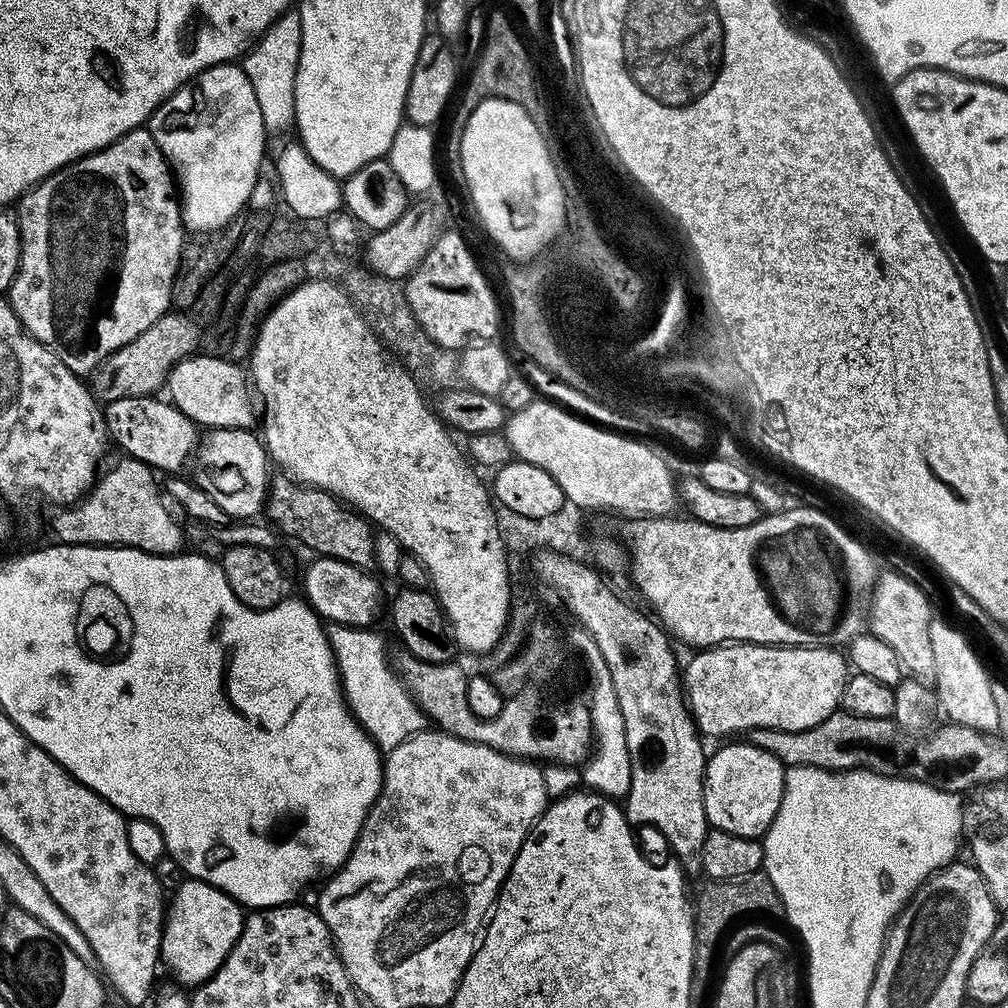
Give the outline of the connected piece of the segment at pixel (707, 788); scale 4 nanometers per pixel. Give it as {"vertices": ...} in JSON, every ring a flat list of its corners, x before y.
{"vertices":[[728,742,725,748,720,748,716,753,707,757,704,765,704,805,706,806,706,818,709,825,712,828,717,828,723,832,729,832,730,834,738,834,739,836,751,836,753,838,763,837,764,833,768,831,769,826,774,822,774,818,778,814,778,806,782,802,784,797,784,773,786,771,786,765,783,764,772,753,767,753,764,749,758,749,754,745,741,742,741,744,732,744,736,742]]}

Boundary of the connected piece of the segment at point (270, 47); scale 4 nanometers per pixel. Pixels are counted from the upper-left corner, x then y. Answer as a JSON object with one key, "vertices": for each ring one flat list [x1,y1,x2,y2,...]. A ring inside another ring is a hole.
{"vertices":[[289,10,282,13,242,57,244,73,246,78,250,78,250,86,254,86,258,106,262,109,265,133,284,132,295,125,296,75,298,74,298,58,301,54,300,13,296,10]]}

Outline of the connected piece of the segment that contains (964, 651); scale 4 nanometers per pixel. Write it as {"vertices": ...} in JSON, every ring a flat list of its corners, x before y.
{"vertices":[[940,618,933,619,930,626,930,647,934,650,934,670,936,682,934,691,939,707,949,721,962,726,976,728,989,734,999,729,998,710,994,707,994,697,990,695,993,677,988,676,982,661,976,657,972,644,956,628,943,624]]}

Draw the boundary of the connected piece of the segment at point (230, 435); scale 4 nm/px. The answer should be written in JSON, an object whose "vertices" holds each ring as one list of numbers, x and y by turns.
{"vertices":[[214,428,199,437,194,453,194,483,233,521,251,521,266,508,270,487,270,457,264,441,246,428]]}

